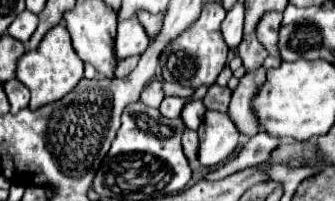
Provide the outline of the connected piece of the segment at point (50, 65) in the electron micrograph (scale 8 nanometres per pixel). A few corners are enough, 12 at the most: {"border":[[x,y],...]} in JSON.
{"border":[[51,28],[17,64],[31,110],[61,100],[83,78],[71,36]]}

